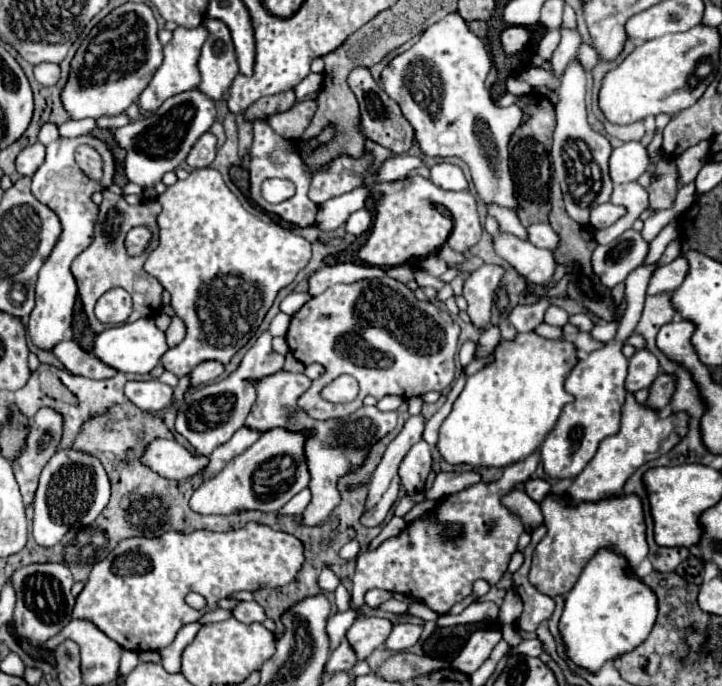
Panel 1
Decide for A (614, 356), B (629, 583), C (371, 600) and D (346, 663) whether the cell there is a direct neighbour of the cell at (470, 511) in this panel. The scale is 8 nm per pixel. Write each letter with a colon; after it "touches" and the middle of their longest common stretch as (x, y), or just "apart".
A: touches (540, 456)
B: apart
C: touches (374, 588)
D: touches (338, 644)

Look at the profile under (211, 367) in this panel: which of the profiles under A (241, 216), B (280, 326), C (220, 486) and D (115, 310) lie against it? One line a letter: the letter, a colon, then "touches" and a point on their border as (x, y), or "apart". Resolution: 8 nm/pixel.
A: touches (205, 361)
B: apart
C: apart
D: apart

